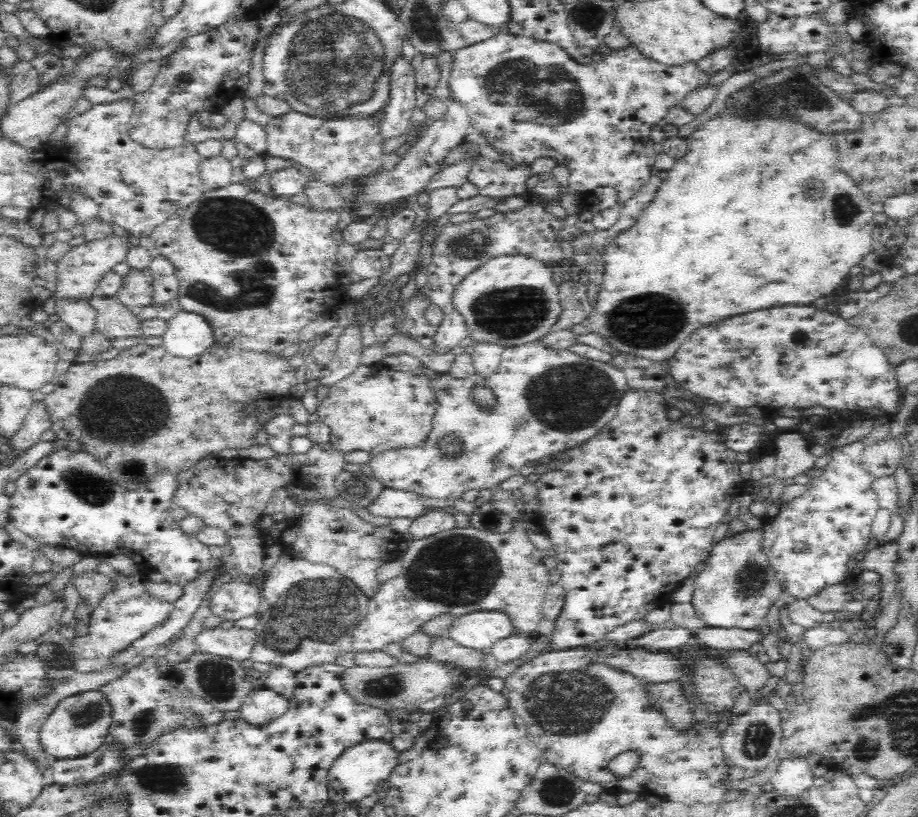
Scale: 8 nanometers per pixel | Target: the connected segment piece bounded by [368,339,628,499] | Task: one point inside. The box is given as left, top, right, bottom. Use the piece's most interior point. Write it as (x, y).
(549, 399)

